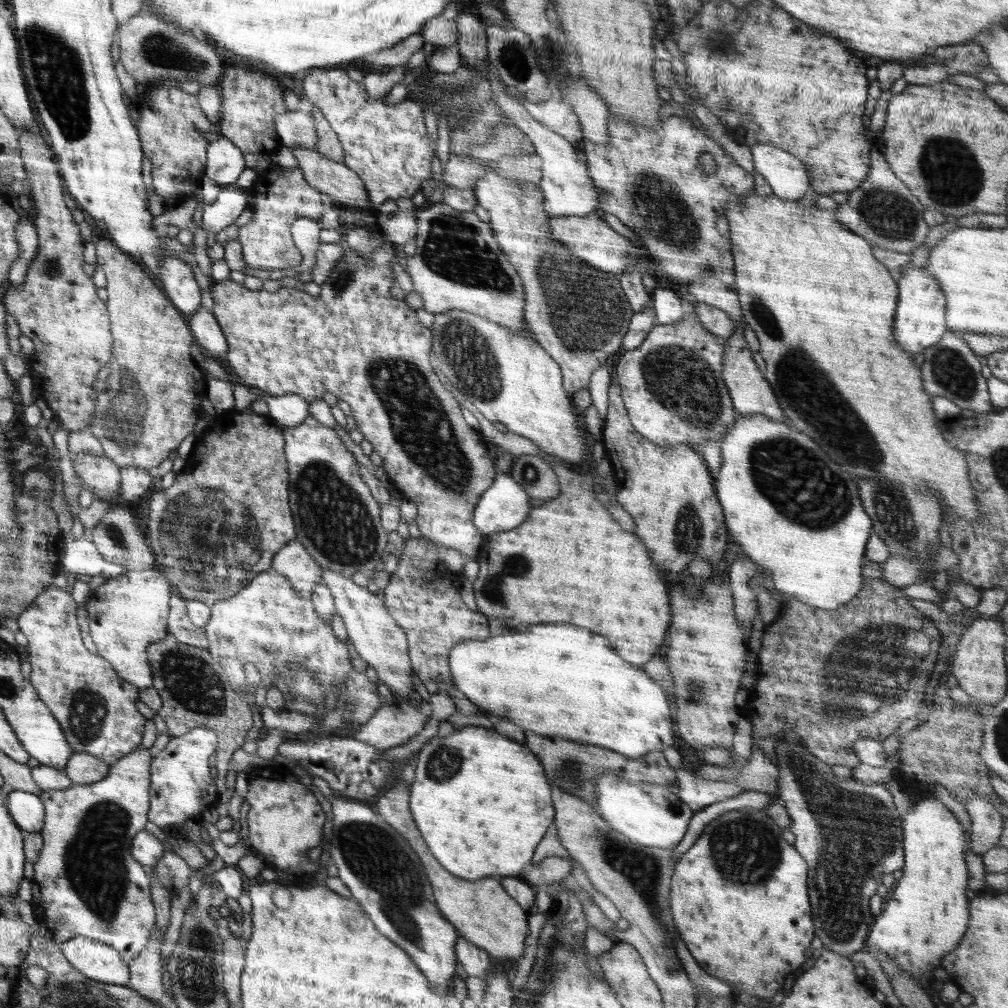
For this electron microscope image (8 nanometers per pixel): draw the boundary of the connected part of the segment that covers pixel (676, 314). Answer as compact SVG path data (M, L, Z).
M656 287L651 295L651 304L655 310L656 325L676 325L684 314L684 299L676 291Z

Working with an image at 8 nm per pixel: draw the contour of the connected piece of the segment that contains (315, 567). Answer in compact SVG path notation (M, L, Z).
M292 541L272 559L272 569L288 578L298 596L311 601L316 585L322 583L323 568L306 552L300 542Z

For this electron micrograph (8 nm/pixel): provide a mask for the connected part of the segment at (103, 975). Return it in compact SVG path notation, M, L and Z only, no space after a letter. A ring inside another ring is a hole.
M75 935L60 947L66 960L88 978L122 987L129 983L129 963L122 960L113 946Z

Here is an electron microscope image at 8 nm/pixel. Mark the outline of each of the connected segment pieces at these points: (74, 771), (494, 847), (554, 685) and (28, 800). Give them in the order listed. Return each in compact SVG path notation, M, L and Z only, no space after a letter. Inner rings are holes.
M78 752L70 756L63 771L74 785L86 785L101 781L108 774L109 766L93 754Z
M465 726L456 729L448 737L439 737L438 735L432 737L418 753L415 779L409 787L409 807L413 814L414 822L418 826L417 829L422 832L422 838L428 844L430 852L434 854L434 858L446 870L450 870L454 876L460 876L460 878L466 878L466 880L480 880L486 877L501 878L504 876L521 877L526 871L528 864L531 863L530 858L532 858L538 842L542 840L544 832L547 832L548 828L553 825L555 819L555 808L552 806L552 800L550 800L550 786L548 786L546 776L542 774L542 766L540 766L538 758L532 752L528 752L524 746L512 742L510 738L506 738L506 736L498 734L498 732L486 730L486 728L476 728L476 726L468 726L466 728Z
M538 624L528 632L510 632L486 640L464 640L449 652L448 664L453 686L482 712L498 716L500 722L510 720L540 736L562 736L604 748L608 746L630 758L650 751L663 752L674 746L674 713L670 712L662 688L652 682L644 670L624 662L604 636L586 628Z
M11 791L8 796L8 809L16 819L18 827L27 834L40 833L44 827L45 805L37 793Z

